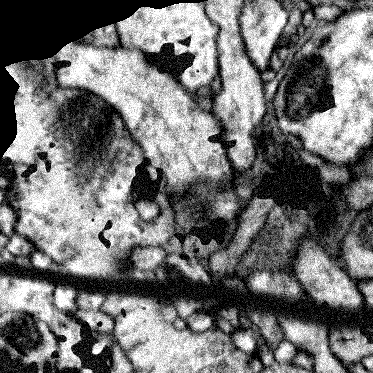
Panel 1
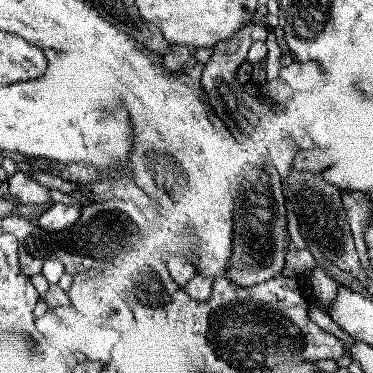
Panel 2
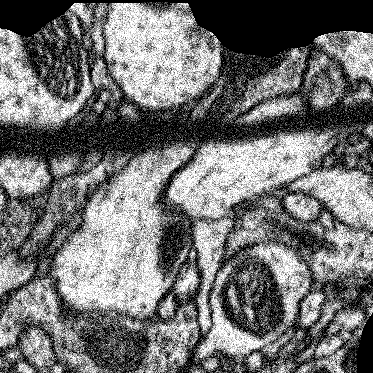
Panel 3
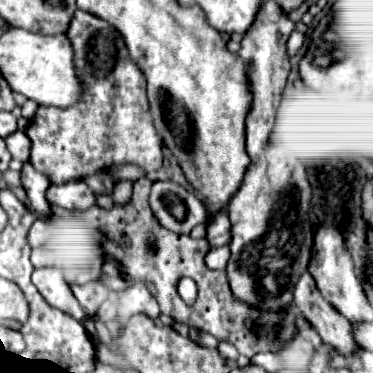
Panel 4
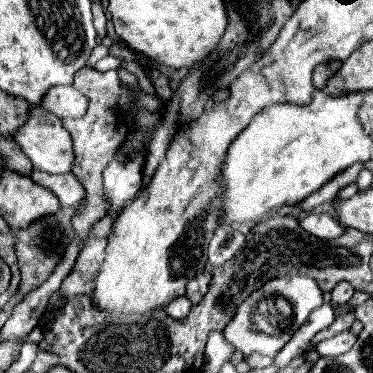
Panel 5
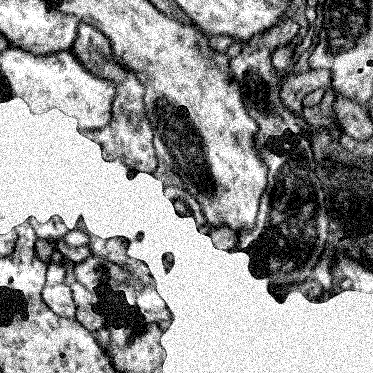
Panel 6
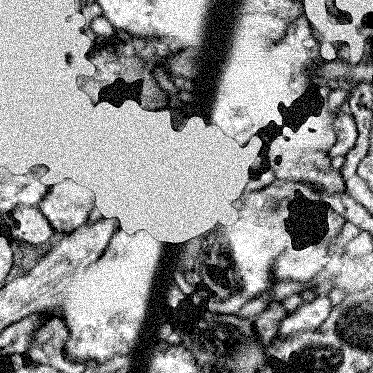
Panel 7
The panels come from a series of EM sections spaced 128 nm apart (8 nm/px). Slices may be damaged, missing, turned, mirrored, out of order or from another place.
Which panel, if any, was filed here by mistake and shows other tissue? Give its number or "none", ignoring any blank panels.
none

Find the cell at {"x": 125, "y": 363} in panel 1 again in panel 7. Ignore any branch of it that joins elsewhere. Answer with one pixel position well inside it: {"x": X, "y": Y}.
{"x": 310, "y": 317}

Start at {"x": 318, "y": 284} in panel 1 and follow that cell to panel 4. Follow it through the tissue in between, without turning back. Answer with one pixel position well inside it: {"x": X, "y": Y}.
{"x": 331, "y": 269}

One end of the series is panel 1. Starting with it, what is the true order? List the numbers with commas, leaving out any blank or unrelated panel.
1, 4, 6, 2, 5, 3, 7

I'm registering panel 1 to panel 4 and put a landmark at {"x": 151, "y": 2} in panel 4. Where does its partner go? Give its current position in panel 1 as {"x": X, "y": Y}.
{"x": 123, "y": 66}

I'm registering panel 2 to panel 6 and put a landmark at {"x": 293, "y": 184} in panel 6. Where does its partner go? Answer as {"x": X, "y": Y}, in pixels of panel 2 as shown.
{"x": 256, "y": 199}

